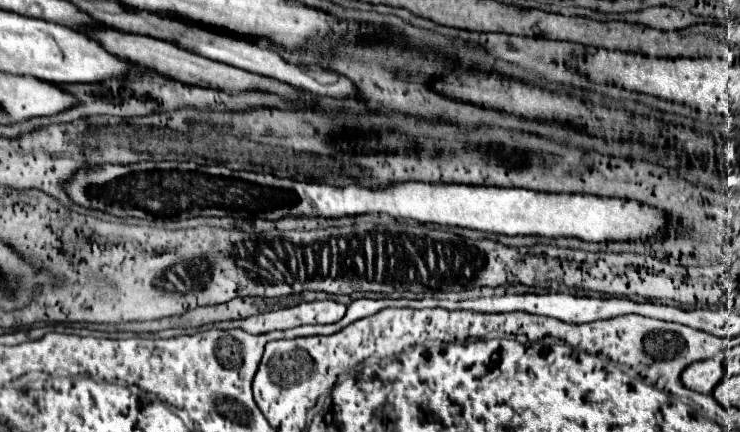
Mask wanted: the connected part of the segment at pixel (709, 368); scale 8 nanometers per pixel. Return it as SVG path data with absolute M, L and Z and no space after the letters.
M722 358L694 362L682 372L682 386L700 394L712 394L714 386L718 386L720 380L724 380Z

